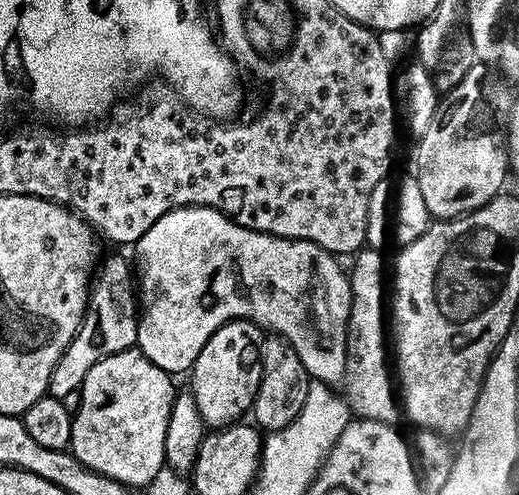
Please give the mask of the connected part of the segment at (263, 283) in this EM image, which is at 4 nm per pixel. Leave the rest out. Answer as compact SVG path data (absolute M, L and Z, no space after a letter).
M181 206L175 210L169 210L144 236L140 236L138 242L133 243L132 250L138 253L138 266L136 262L136 282L140 287L140 309L138 312L138 340L137 349L156 368L171 376L177 374L185 375L193 366L196 356L208 344L208 340L217 332L225 322L241 320L244 322L255 322L259 328L266 332L278 334L292 348L296 348L296 356L300 356L300 364L310 373L311 379L315 382L323 382L325 386L337 387L346 376L346 325L350 319L350 280L347 271L342 271L342 266L337 257L328 253L324 248L312 244L308 240L292 240L291 238L277 238L271 234L261 234L255 230L244 228L236 224L230 218L225 218L218 210L213 210L211 206Z

